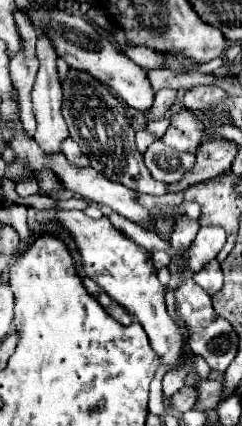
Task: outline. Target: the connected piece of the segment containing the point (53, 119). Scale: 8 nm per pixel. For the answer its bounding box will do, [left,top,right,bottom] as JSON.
[32,33,68,155]

